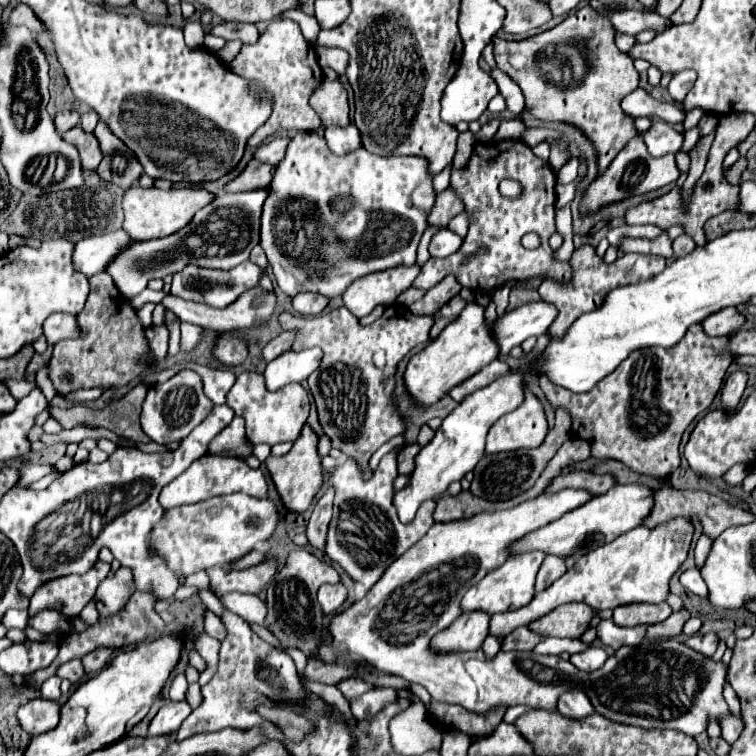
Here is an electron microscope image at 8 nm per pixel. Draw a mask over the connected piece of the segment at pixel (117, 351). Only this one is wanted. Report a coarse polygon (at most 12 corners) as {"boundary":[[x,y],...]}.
{"boundary":[[89,280],[83,336],[55,344],[57,394],[121,388],[151,368],[137,310]]}

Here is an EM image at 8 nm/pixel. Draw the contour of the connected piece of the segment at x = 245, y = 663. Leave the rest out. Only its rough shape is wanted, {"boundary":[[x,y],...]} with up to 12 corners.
{"boundary":[[225,606],[219,670],[177,740],[267,724],[255,692],[299,700],[289,654]]}

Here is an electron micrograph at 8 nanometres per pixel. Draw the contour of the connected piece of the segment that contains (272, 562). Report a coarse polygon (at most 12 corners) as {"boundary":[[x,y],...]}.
{"boundary":[[277,558],[243,570],[235,562],[207,568],[217,596],[259,594],[277,572]]}

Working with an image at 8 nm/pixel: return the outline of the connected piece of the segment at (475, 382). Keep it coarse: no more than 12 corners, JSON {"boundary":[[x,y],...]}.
{"boundary":[[497,358],[475,376],[449,392],[461,402],[471,392],[484,388],[511,372],[509,364]]}

